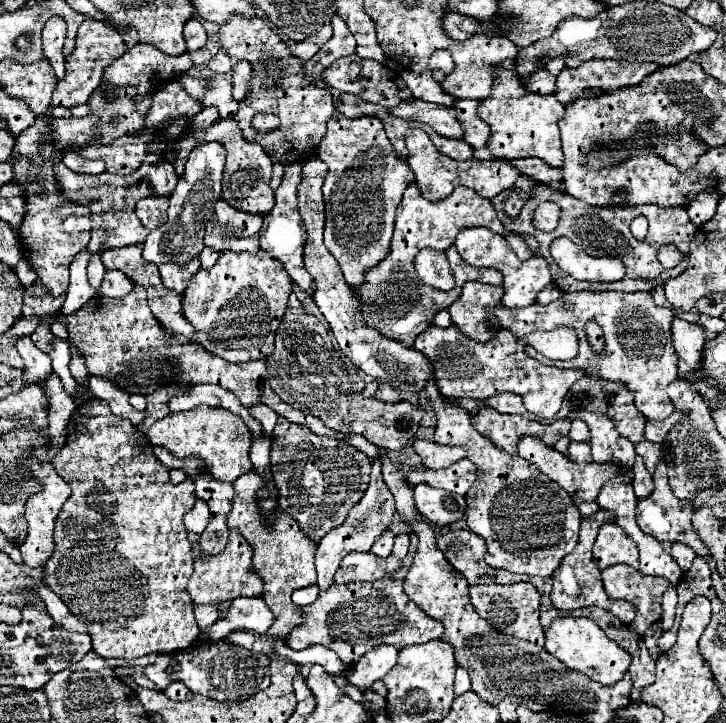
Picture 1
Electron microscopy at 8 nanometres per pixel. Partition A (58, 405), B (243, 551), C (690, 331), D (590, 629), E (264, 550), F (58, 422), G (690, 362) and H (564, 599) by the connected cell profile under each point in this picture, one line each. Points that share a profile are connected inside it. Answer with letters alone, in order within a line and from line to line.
A F
B
C G
D
E
H

